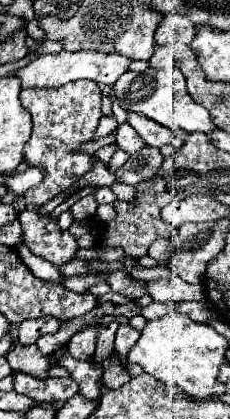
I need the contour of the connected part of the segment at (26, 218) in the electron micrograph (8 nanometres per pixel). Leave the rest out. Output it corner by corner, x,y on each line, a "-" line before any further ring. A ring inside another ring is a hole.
35,213
19,215
23,227
23,243
31,249
31,253
51,261
53,265
61,265
73,259
77,241
71,233
61,233
57,221
51,217
41,217

